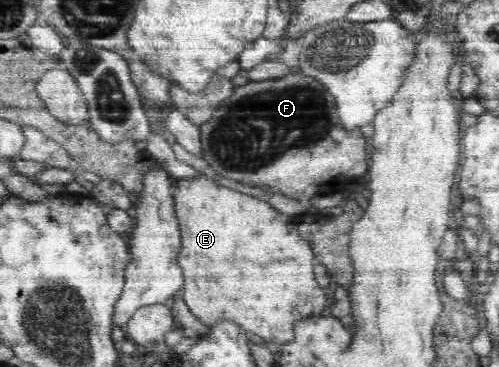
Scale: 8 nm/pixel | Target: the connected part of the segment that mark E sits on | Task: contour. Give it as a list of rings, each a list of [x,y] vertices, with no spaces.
[[[197,172],[197,178],[190,181],[176,181],[175,184],[175,210],[179,227],[182,234],[182,248],[179,251],[178,262],[179,266],[183,270],[184,284],[183,284],[183,296],[184,302],[188,307],[188,310],[202,322],[207,324],[215,322],[220,319],[218,314],[230,314],[230,318],[238,318],[236,323],[242,322],[242,327],[255,338],[255,340],[263,342],[272,342],[278,346],[292,342],[294,338],[294,325],[302,319],[307,319],[314,316],[320,316],[326,306],[326,297],[324,289],[318,285],[318,282],[314,278],[313,266],[316,263],[314,260],[315,253],[311,248],[311,245],[303,238],[297,228],[295,217],[285,216],[278,213],[274,208],[268,205],[266,202],[261,202],[256,198],[241,194],[237,190],[230,190],[225,186],[218,185],[216,182],[209,180],[203,176],[200,172]]]

